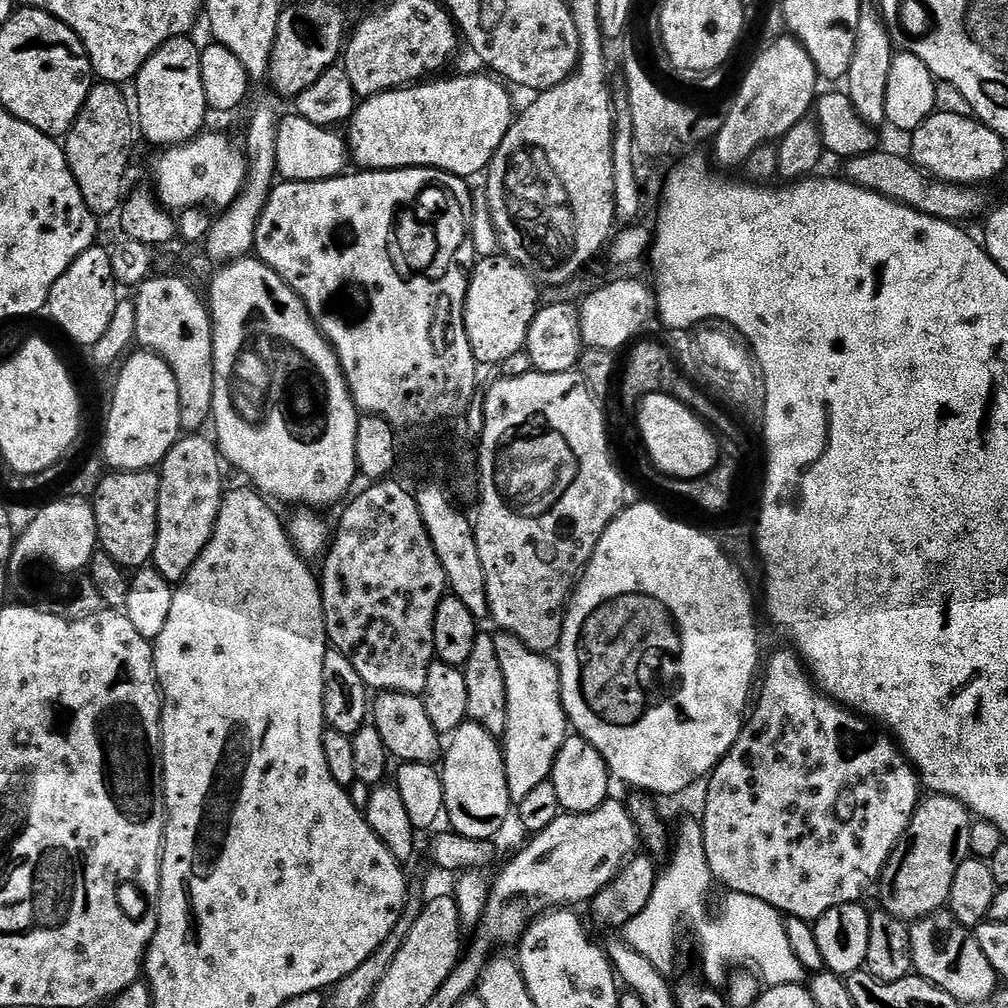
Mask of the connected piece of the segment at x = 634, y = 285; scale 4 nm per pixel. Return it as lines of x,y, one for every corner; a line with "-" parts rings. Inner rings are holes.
616,280
613,284
604,284
596,288
581,304
578,304
578,315
580,317
580,338
589,349
601,348
603,352
619,353
627,349
641,335
640,332
648,324
648,319
653,319
657,311
656,301
653,293
640,280

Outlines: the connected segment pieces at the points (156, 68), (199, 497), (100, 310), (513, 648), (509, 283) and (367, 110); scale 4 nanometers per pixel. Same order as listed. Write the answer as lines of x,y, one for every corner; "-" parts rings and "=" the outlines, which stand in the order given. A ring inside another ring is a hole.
188,36
167,40
136,76
134,116
138,121
139,135
141,132
150,143
159,146
185,144
205,131
204,119
210,116
210,109
206,90
202,90
200,53
201,49
196,48
195,42
=
184,434
159,465
158,530
151,563
173,586
179,585
212,540
226,491
220,464
222,457
215,439
207,440
204,434
=
93,246
85,250
77,260
54,282
54,286
48,295
46,305
47,315
52,315
52,320
73,340
76,344
87,344
93,346
105,334
107,327
110,326
111,318
114,316
115,306
118,301
118,285
111,270
111,258
109,249
101,246
=
507,634
496,636
496,649
498,650
498,662
502,666
502,678
506,682
506,730
502,737
502,747
504,749
504,761
506,762
506,782
508,783
508,793
513,801
518,802
522,798
526,798
526,794
530,794
530,790
534,790
534,786
545,783
552,775
552,767
558,758
558,750
562,750
564,741
570,735
570,725
568,723
568,714
564,711
564,704
560,700
560,670
555,663
552,664
547,655
531,652
521,643
520,640
=
493,254
471,269
464,303
464,325
477,365
498,366
513,354
525,351
530,322
534,322
538,285
523,268
503,254
=
483,75
452,76
449,80
436,78
361,99
352,119
346,124
351,163
356,164
357,169
373,172
389,172
395,168
437,168
461,178
476,176
479,172
481,175
494,158
514,119
509,89
499,79

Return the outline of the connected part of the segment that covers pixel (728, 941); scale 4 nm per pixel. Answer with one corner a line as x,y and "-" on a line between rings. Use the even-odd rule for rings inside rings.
728,892
725,897
716,916
710,917
700,928
700,956
704,959
707,983
723,985
730,972
728,967
737,964
737,969
751,970
759,983
769,988
783,984
804,984
806,971
790,948
781,913
758,898
750,898
750,894

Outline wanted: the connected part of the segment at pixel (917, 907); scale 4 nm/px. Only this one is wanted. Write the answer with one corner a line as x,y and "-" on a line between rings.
928,794
916,805
916,813
912,816
908,824
908,830
904,834
902,846
888,859
886,876
892,879
892,884
888,884
881,894
880,900
883,911
889,912
895,920
905,922
915,922
923,918
939,913
947,905
950,898
950,886
954,882
954,874
958,863
956,848
964,854
968,852
968,839
970,838
970,826
972,820
970,813
964,804
949,796
937,796

